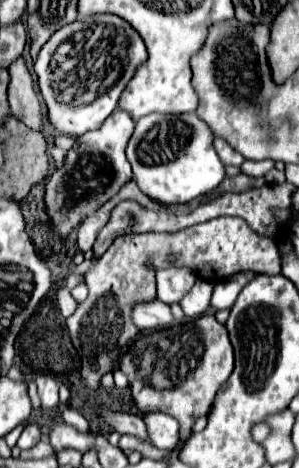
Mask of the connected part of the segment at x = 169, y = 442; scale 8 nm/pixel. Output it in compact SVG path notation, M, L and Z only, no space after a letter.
M149 412L143 416L147 438L155 448L173 450L179 442L179 424L175 418L163 412Z

